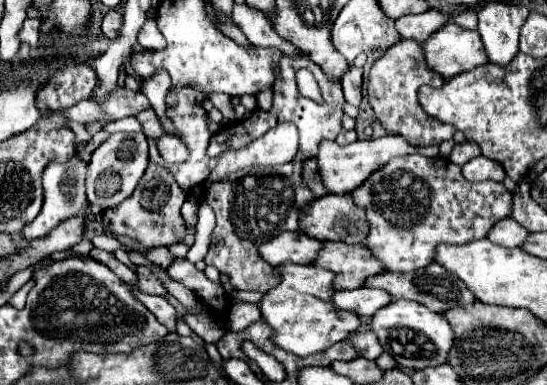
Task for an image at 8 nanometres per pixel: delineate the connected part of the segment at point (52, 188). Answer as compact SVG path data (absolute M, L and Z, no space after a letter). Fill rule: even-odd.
M78 156L74 160L70 160L70 164L50 164L50 168L46 168L44 178L42 178L44 180L44 192L46 192L46 202L44 202L38 218L22 230L22 236L26 240L44 238L54 226L58 226L58 222L66 220L68 216L76 214L82 208L82 204L86 202L84 176L86 176L86 164L82 164L82 160L78 160Z

